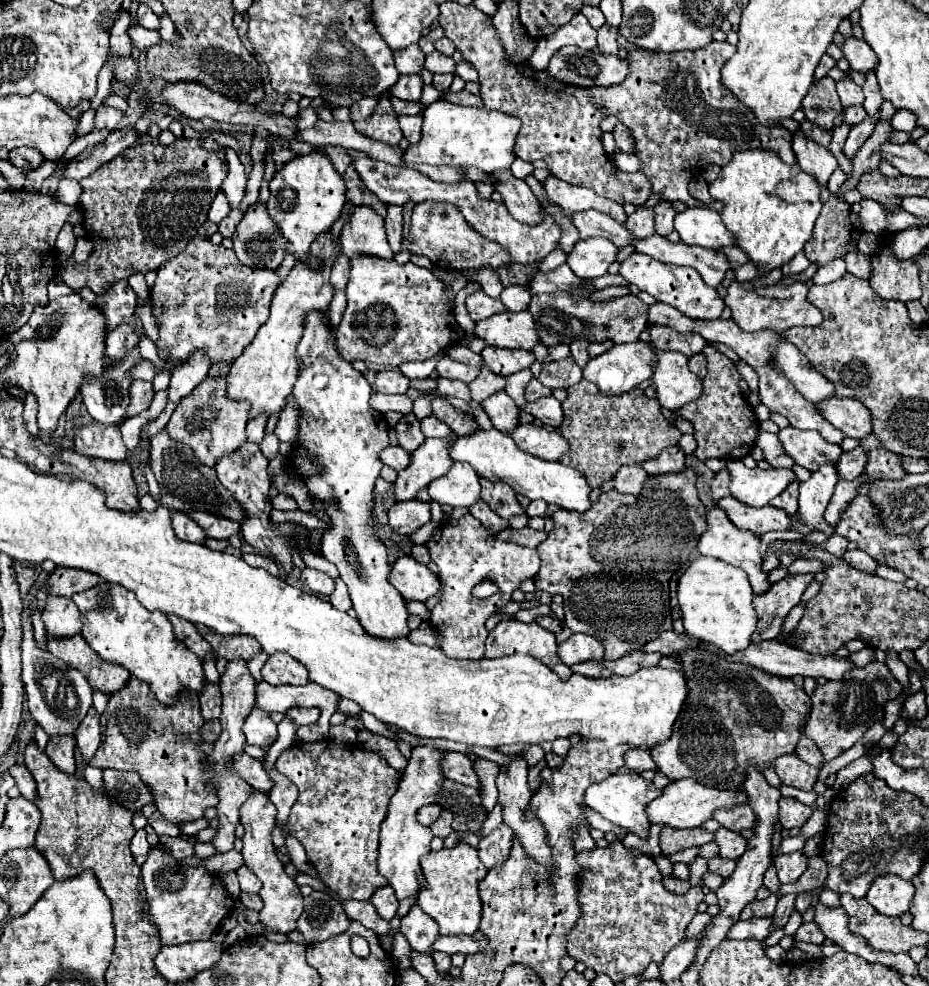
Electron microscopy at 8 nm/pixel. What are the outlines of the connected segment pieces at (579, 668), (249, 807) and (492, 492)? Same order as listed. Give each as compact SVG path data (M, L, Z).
M584 661L584 663L576 663L570 667L574 673L584 675L584 677L592 677L592 679L602 679L602 677L610 677L612 673L602 665L602 661Z
M254 791L254 795L240 807L240 821L246 829L244 833L244 849L242 849L242 857L244 857L244 865L254 871L254 875L262 881L262 889L260 889L260 897L264 901L264 907L260 911L260 923L268 933L292 933L296 931L296 921L304 911L302 905L302 893L300 887L296 885L296 881L292 877L286 875L282 861L276 857L272 839L270 839L270 831L274 827L274 817L276 817L276 807L272 805L272 801L262 795L260 791Z
M482 479L480 497L502 519L512 519L516 515L526 515L526 511L522 509L522 505L516 499L516 493L510 487L506 487L504 483L490 483L490 481Z

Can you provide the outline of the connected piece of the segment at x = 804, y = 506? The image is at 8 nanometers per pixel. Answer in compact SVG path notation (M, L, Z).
M834 463L820 465L820 469L814 471L808 481L800 483L798 519L810 527L824 531L828 537L834 535L834 529L824 521L822 515L834 493L836 483L838 483L838 473Z

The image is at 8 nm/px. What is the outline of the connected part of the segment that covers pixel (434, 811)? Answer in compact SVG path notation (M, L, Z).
M424 805L416 813L416 821L422 825L430 825L430 823L434 823L434 819L438 819L438 815L440 815L438 805Z

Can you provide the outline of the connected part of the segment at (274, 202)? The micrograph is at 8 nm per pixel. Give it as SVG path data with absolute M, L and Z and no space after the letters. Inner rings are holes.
M316 151L310 155L298 155L298 159L292 159L286 167L282 167L282 171L278 171L278 175L274 175L270 181L270 199L266 203L266 211L284 239L286 255L306 263L312 271L320 271L322 259L310 253L310 245L318 239L318 235L330 231L330 227L338 221L344 203L346 185L340 173L332 167L326 155Z

